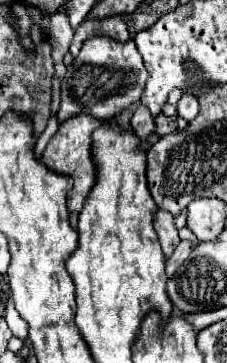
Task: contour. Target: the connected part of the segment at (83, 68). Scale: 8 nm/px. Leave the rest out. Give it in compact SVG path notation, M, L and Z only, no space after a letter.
M92 37L82 45L82 51L74 59L74 65L68 69L62 81L62 103L58 109L58 121L66 121L78 113L88 113L96 119L110 121L118 113L140 101L146 77L148 71L132 39L128 39L126 43L118 43L108 37Z

